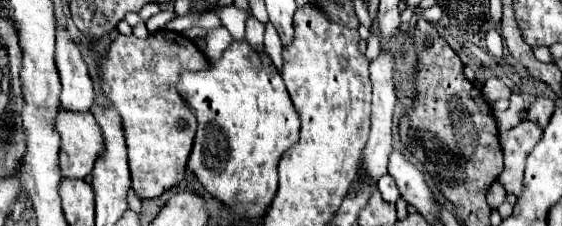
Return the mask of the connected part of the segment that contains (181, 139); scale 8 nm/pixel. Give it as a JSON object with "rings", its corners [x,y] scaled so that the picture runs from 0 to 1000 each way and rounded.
{"rings":[[[297,128],[276,137],[262,173],[208,155],[176,261],[180,394],[215,509],[233,801],[251,881],[283,872],[329,774],[351,544],[336,465],[315,412],[315,332],[326,305],[354,314],[365,288],[368,270],[343,181]]]}

